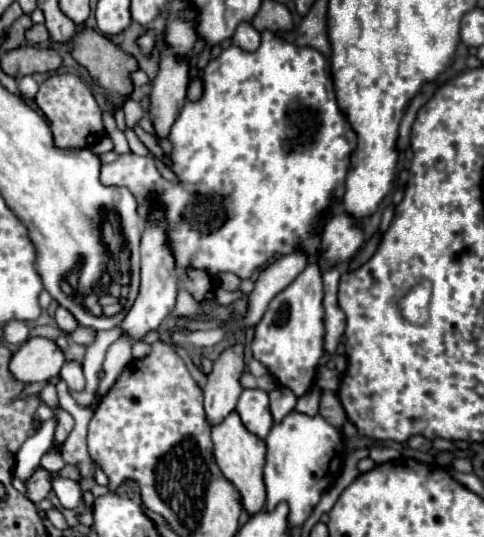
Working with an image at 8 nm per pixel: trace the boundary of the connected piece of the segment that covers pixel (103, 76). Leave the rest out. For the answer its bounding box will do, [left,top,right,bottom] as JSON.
[51,28,137,106]

